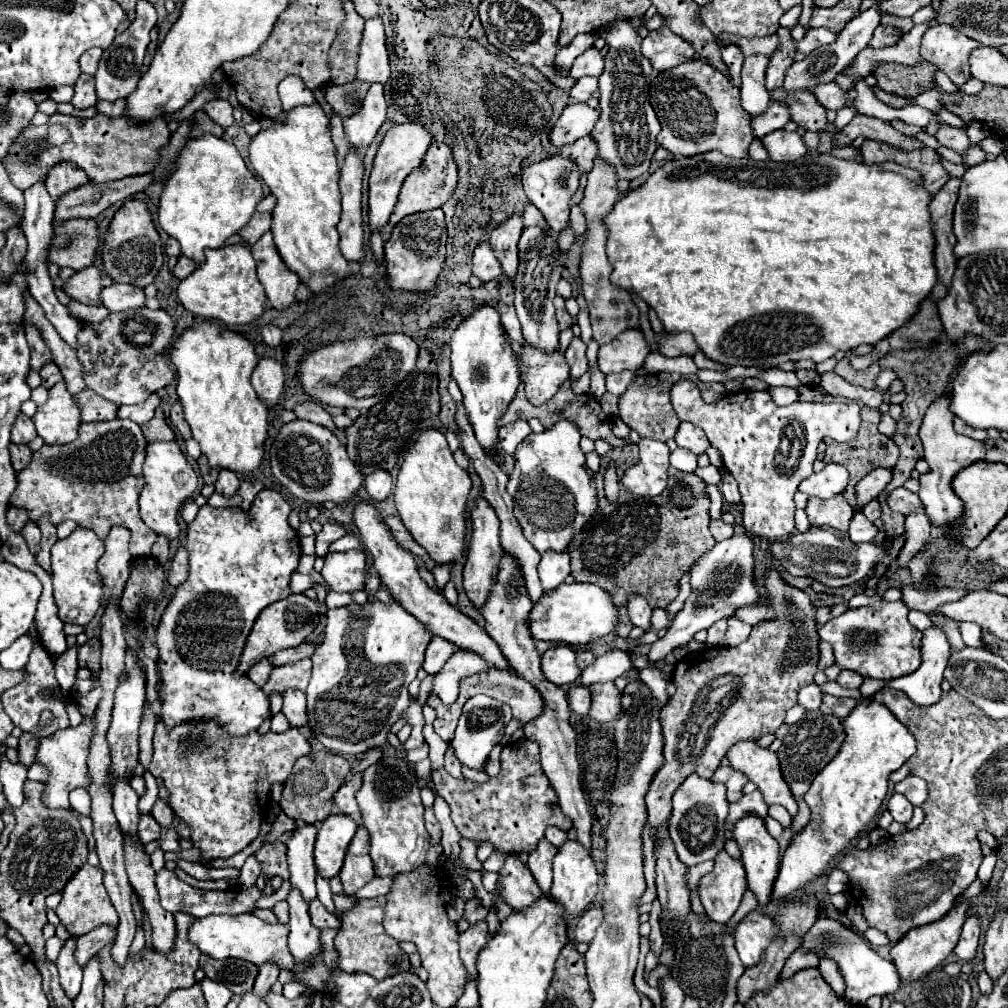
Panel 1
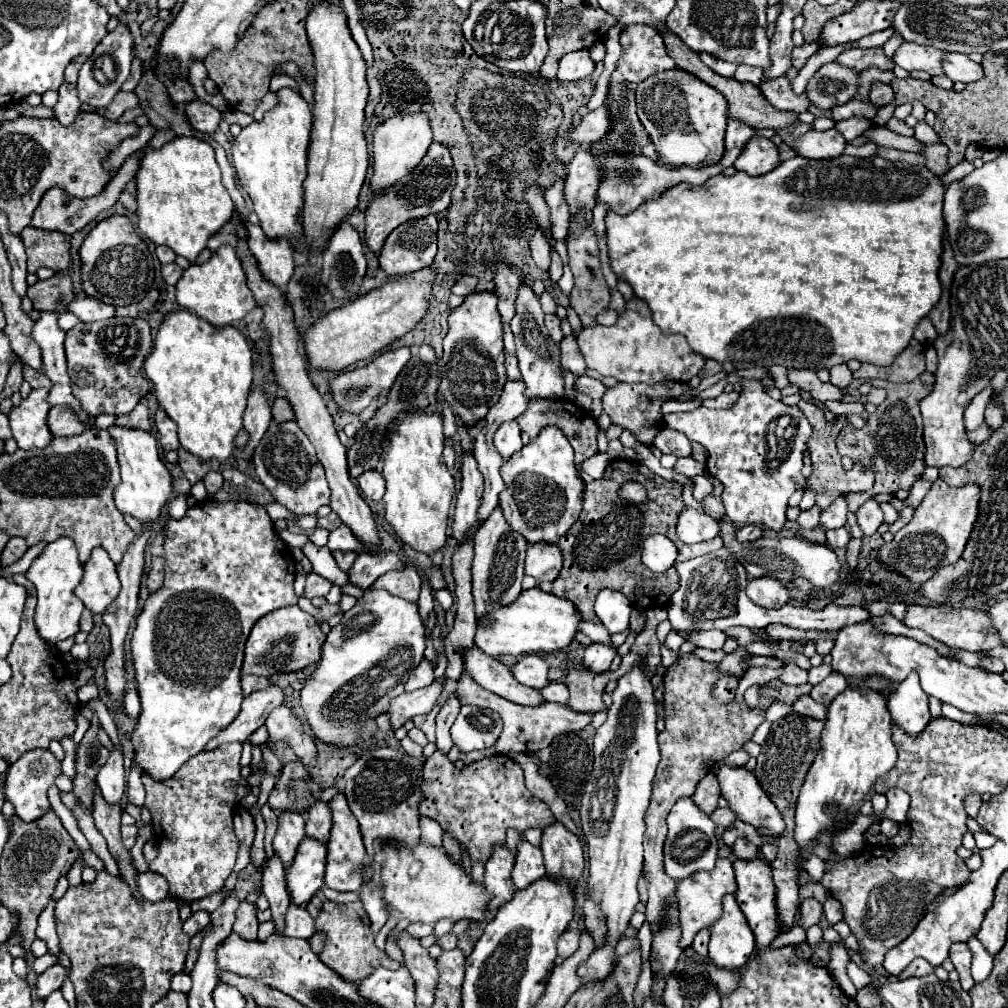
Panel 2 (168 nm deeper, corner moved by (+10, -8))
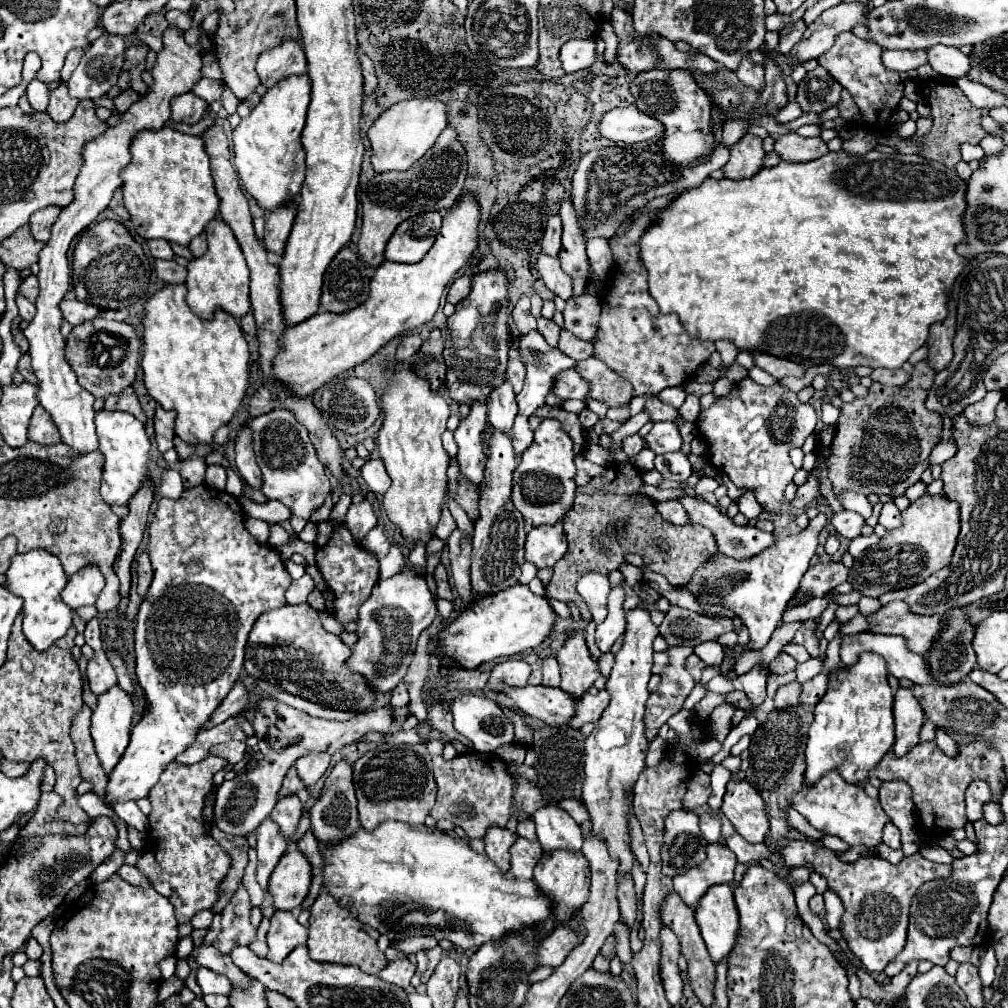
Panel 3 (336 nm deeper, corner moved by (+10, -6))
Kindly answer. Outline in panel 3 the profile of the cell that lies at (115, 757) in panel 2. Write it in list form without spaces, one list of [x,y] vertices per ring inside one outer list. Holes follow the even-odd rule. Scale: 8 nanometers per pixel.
[[[113,686],[99,696],[97,710],[91,718],[91,736],[95,752],[107,774],[113,772],[113,766],[117,766],[129,746],[133,712],[135,708],[131,698],[119,686]]]

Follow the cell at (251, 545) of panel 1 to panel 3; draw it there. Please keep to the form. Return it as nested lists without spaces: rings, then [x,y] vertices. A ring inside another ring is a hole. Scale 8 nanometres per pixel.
[[[197,486],[197,488],[191,488],[191,490],[185,490],[183,496],[179,500],[169,500],[169,498],[161,498],[159,500],[159,508],[155,512],[155,518],[153,522],[149,524],[149,556],[151,556],[151,564],[153,564],[153,582],[143,598],[143,604],[139,608],[139,614],[137,614],[137,628],[135,628],[135,674],[137,674],[137,680],[139,680],[139,686],[143,688],[145,692],[145,700],[147,700],[147,712],[141,716],[141,720],[133,726],[133,732],[131,732],[131,742],[125,750],[125,754],[121,756],[119,764],[113,768],[113,772],[109,774],[109,786],[107,786],[107,802],[113,804],[113,802],[125,802],[125,800],[139,800],[143,796],[149,794],[149,790],[159,782],[165,766],[169,766],[171,762],[175,762],[177,754],[185,752],[195,740],[197,740],[197,734],[201,732],[201,726],[205,722],[211,720],[213,712],[219,708],[219,704],[227,698],[227,694],[231,692],[233,684],[237,682],[239,678],[239,672],[243,668],[243,658],[245,658],[245,646],[247,646],[247,636],[255,624],[255,620],[267,612],[267,610],[273,610],[273,608],[281,608],[285,606],[285,590],[289,588],[289,584],[293,582],[293,578],[289,576],[289,572],[285,570],[285,564],[283,564],[283,558],[279,554],[277,548],[273,546],[263,546],[259,544],[245,528],[245,512],[239,504],[239,500],[227,492],[219,492],[219,490],[213,490],[209,486]]]

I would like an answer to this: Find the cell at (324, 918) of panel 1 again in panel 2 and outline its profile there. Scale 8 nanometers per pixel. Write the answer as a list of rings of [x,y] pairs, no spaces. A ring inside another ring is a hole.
[[[291,904],[285,912],[285,928],[283,928],[283,936],[291,936],[291,938],[305,938],[309,940],[315,934],[313,928],[313,918],[307,914],[305,906],[295,906]]]

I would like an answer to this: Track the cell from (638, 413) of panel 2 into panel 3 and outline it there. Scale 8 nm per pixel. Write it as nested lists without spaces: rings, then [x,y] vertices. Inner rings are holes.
[[[591,356],[587,360],[577,362],[577,372],[591,382],[591,398],[607,404],[609,408],[625,406],[633,398],[633,388],[625,378],[613,374],[599,358]]]

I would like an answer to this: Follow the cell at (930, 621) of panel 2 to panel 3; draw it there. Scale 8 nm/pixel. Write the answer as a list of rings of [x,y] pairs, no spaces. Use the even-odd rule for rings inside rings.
[[[895,600],[883,606],[877,614],[871,614],[869,624],[869,632],[897,634],[907,638],[909,648],[917,654],[929,652],[935,646],[941,630],[945,630],[943,616],[917,616],[901,600]]]

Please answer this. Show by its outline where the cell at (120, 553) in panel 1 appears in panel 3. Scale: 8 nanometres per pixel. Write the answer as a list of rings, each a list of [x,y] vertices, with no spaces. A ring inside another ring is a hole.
[[[95,564],[85,566],[69,578],[65,590],[61,592],[61,598],[67,606],[73,606],[73,610],[75,610],[79,606],[95,604],[95,600],[101,594],[103,586],[105,586],[105,578],[99,572],[99,568]]]

